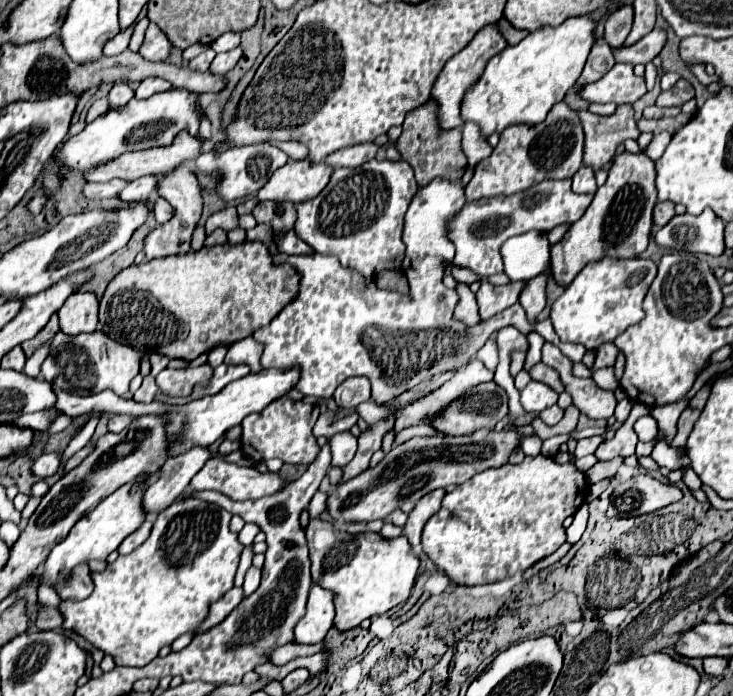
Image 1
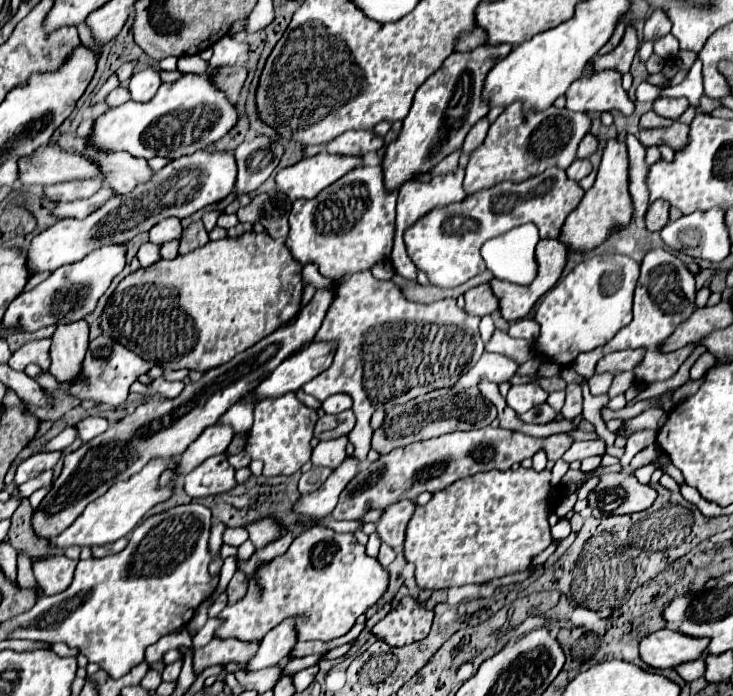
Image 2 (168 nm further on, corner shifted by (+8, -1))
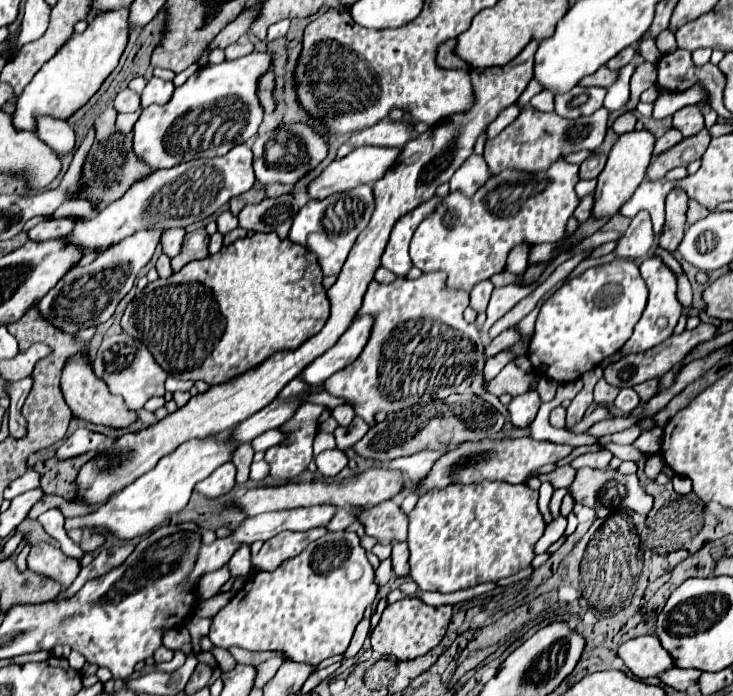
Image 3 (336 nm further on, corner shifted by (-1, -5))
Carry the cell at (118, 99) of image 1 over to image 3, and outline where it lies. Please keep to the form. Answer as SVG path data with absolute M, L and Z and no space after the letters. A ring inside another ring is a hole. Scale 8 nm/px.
M123 89L123 91L115 97L115 109L117 109L119 113L133 113L133 111L139 109L139 105L141 105L141 99L139 99L139 95L137 95L135 91L131 91L131 89Z

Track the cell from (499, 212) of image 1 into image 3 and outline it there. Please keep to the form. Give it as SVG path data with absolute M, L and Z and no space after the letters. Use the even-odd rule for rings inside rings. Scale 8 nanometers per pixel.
M559 159L547 171L537 171L537 173L501 171L499 175L491 175L487 183L473 197L465 197L459 191L449 193L441 203L437 203L435 211L419 223L411 239L409 255L413 267L421 269L423 273L445 271L449 277L447 279L449 287L471 291L475 283L489 279L491 275L501 273L505 269L507 251L511 251L515 243L537 245L537 243L553 243L563 237L567 219L579 205L579 197L575 195L577 181L579 181L579 165Z

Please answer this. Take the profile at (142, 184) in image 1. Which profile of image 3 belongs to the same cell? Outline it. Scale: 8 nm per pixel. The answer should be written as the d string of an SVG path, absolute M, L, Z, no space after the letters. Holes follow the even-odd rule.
M61 217L61 219L47 219L37 223L27 231L27 237L31 241L47 241L47 239L59 239L71 235L77 219L73 217Z

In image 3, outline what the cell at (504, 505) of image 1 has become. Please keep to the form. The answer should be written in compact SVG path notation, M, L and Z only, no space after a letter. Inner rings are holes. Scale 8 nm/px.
M485 481L479 485L451 485L419 495L415 509L409 513L407 545L411 551L411 579L419 585L421 591L451 593L475 587L479 583L499 581L529 567L535 557L533 545L545 531L543 517L537 509L537 495L539 493L529 489L529 485L525 483L509 485L501 481Z

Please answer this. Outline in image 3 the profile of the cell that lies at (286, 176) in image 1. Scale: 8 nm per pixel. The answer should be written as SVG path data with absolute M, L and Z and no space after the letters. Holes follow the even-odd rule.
M359 147L353 153L349 153L345 159L337 159L333 163L329 163L325 167L325 171L321 173L321 177L317 177L311 185L309 185L309 197L313 199L325 199L327 195L333 193L341 193L341 191L349 191L355 189L357 185L373 185L375 181L379 181L387 169L391 169L397 163L401 149L385 149L385 147Z

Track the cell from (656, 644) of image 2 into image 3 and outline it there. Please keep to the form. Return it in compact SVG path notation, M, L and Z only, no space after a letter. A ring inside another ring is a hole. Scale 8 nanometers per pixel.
M645 635L625 641L619 647L617 657L623 659L625 667L639 679L657 677L673 667L671 655L659 645L655 635Z

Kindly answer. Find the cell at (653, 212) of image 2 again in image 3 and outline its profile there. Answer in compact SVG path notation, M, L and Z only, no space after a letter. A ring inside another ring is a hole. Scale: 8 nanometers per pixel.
M675 189L667 195L667 221L665 231L657 239L659 245L667 251L677 251L679 239L683 239L685 231L685 213L687 213L687 193L683 189Z

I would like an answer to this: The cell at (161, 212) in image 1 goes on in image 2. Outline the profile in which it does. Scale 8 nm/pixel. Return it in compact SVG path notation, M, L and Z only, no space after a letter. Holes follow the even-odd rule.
M164 219L162 223L156 223L152 229L150 229L150 241L152 243L166 243L166 241L172 241L172 239L178 239L182 237L182 223L180 219Z

